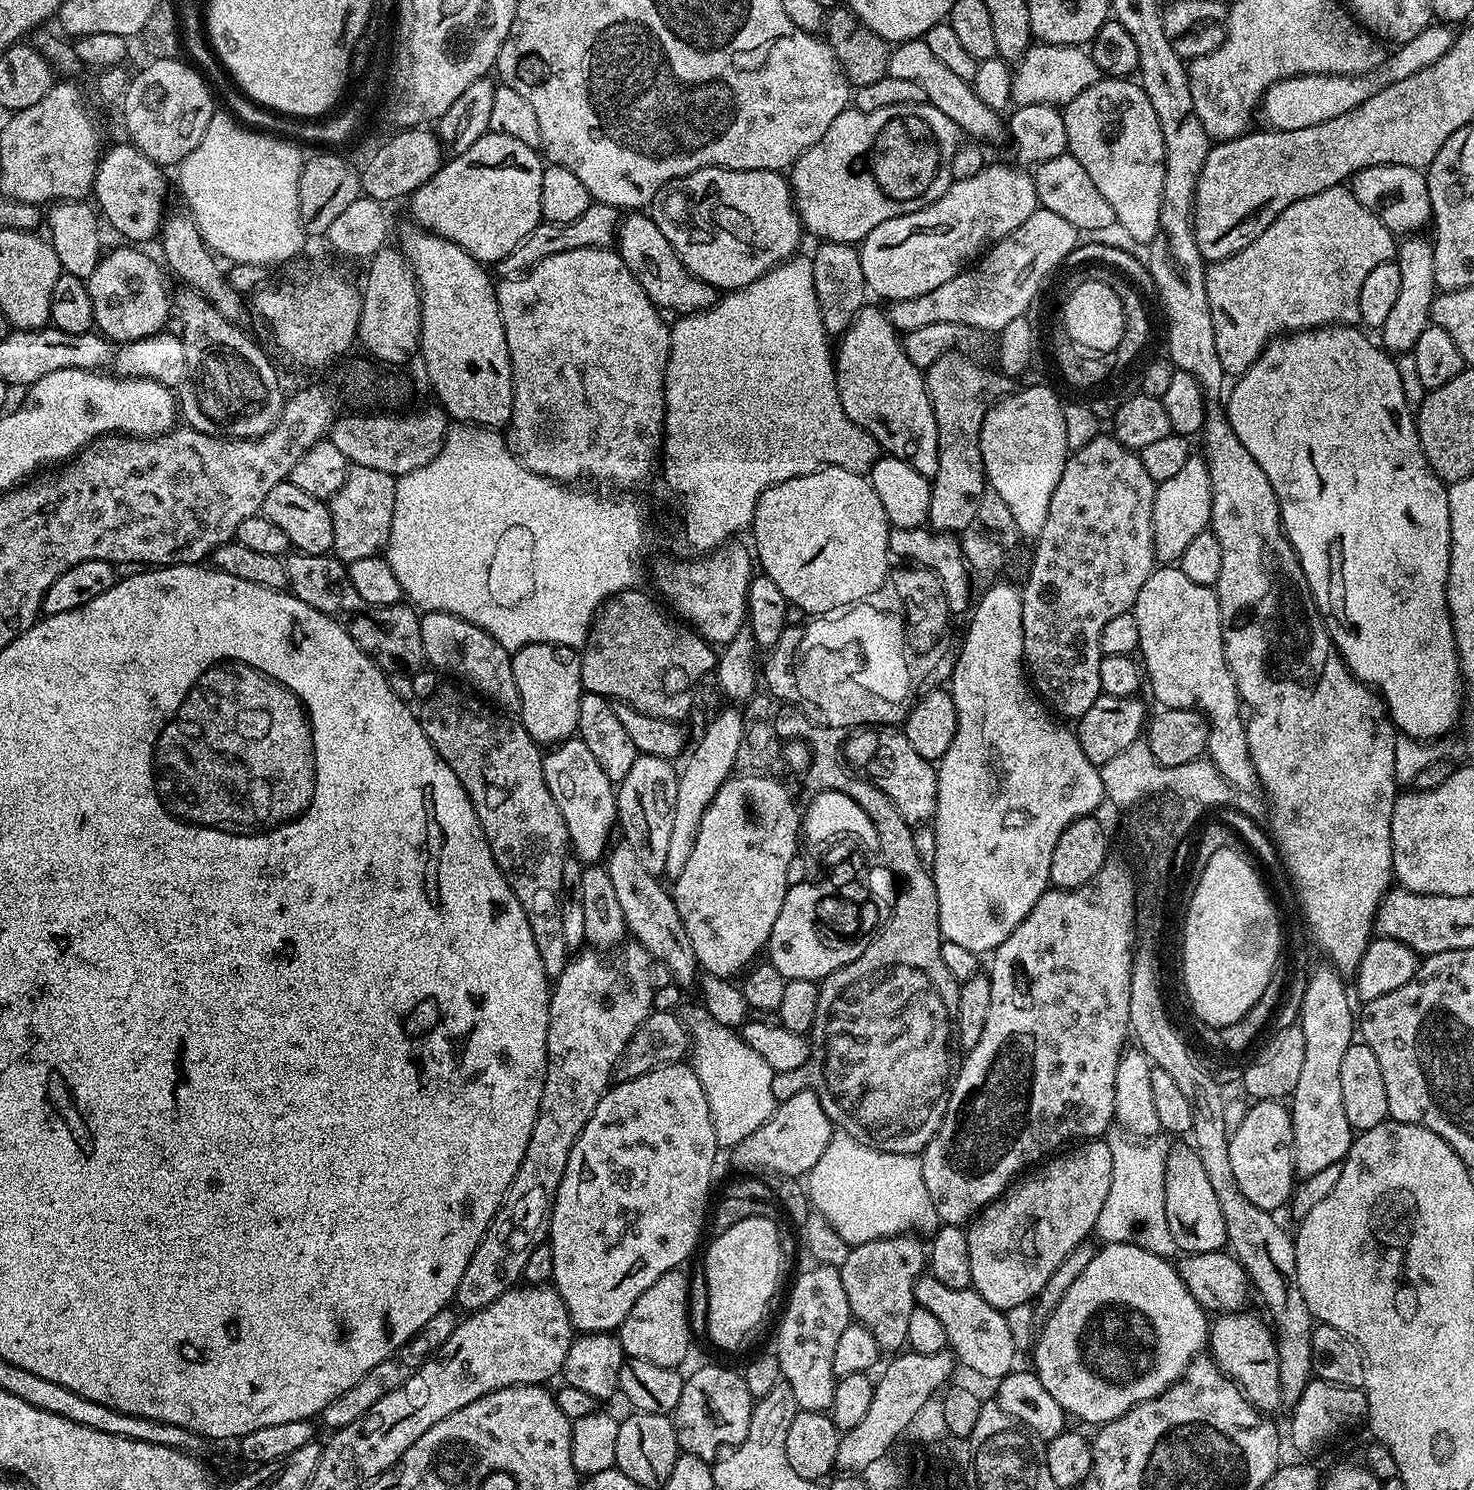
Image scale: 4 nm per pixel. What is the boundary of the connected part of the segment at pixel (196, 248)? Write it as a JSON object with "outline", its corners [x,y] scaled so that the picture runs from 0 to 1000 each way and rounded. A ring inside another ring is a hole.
{"outline":[[[119,144],[115,148],[113,146],[109,154],[107,164],[109,164],[109,168],[111,168],[110,174],[113,182],[117,186],[119,185],[125,192],[139,199],[145,205],[145,208],[148,208],[148,211],[151,211],[154,215],[162,215],[163,209],[166,207],[165,203],[163,202],[165,201],[164,197],[161,196],[160,193],[156,190],[153,181],[151,179],[149,181],[150,175],[138,166],[138,160],[133,153],[132,148],[130,144],[124,144]]]}

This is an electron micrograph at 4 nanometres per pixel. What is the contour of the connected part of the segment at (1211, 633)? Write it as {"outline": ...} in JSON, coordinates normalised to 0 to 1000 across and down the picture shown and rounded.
{"outline":[[[787,380],[775,391],[775,396],[772,396],[767,410],[771,416],[775,451],[785,471],[790,475],[807,475],[816,479],[821,487],[819,509],[839,532],[853,531],[852,517],[847,503],[847,489],[845,481],[841,481],[841,464],[832,444],[824,397],[820,393],[807,391],[800,380]]]}

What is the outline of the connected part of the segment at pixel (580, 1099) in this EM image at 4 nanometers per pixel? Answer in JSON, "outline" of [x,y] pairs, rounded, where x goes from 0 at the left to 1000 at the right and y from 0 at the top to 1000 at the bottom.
{"outline":[[[426,632],[415,641],[407,638],[394,638],[386,644],[383,653],[377,656],[372,672],[372,720],[369,724],[365,750],[362,753],[362,758],[360,761],[354,783],[351,788],[349,788],[349,793],[346,793],[345,800],[339,808],[339,811],[336,813],[336,817],[332,820],[324,839],[322,839],[316,850],[316,855],[313,855],[313,860],[311,860],[308,875],[313,881],[324,881],[348,864],[355,857],[357,847],[360,847],[360,842],[362,842],[364,837],[370,834],[370,825],[387,772],[392,761],[395,761],[400,748],[403,748],[403,742],[406,742],[406,740],[416,727],[418,713],[425,705],[427,697],[431,694],[435,686],[444,679],[444,664],[441,658],[442,646],[443,644],[438,636],[432,632]]]}

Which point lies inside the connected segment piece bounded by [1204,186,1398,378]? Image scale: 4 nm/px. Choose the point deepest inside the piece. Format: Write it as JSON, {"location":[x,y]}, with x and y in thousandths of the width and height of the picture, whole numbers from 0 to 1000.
{"location":[886,181]}

